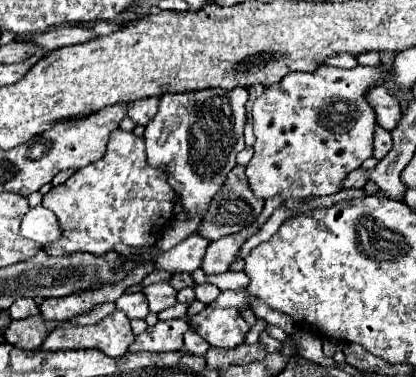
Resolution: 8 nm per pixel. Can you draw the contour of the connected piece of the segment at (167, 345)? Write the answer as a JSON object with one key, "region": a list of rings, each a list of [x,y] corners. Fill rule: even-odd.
{"region":[[[160,320],[156,326],[136,336],[136,342],[128,348],[130,352],[174,352],[182,350],[184,332],[188,330],[186,320]]]}

